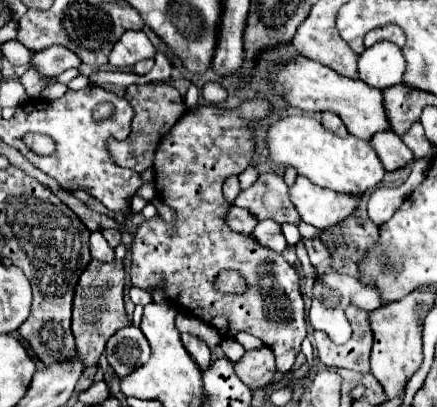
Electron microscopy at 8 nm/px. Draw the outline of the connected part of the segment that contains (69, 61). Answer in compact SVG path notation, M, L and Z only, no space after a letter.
M54 44L42 52L36 52L32 64L36 64L38 70L46 76L58 76L68 68L78 68L82 60L78 60L78 56L74 56L74 52L70 52L68 48Z

